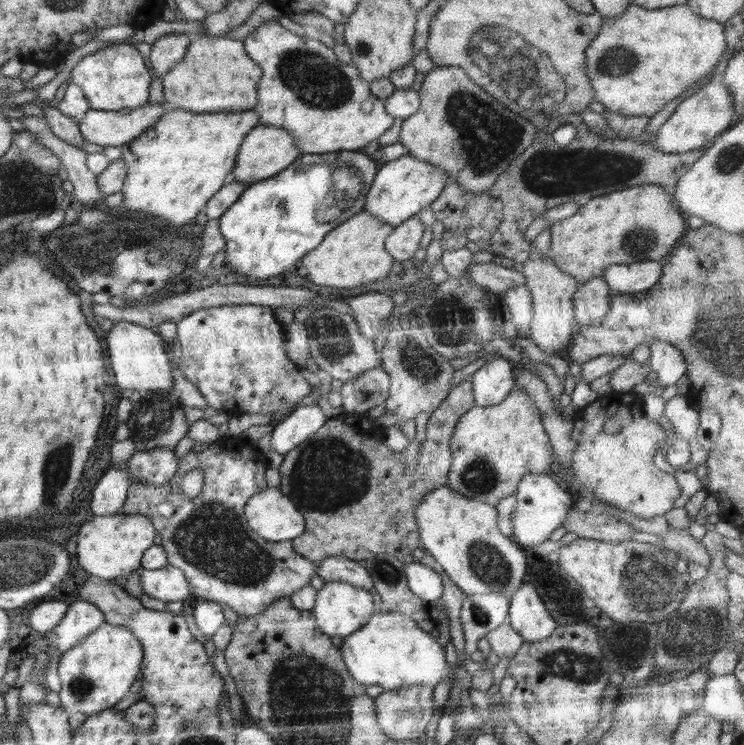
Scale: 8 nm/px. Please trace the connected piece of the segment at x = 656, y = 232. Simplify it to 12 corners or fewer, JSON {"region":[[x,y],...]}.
{"region":[[667,188],[590,199],[550,228],[582,285],[665,260],[688,229]]}

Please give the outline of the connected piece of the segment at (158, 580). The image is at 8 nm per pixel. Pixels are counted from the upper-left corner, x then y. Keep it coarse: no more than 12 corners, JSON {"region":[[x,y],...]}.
{"region":[[170,563],[142,568],[144,594],[168,603],[191,594],[184,571]]}

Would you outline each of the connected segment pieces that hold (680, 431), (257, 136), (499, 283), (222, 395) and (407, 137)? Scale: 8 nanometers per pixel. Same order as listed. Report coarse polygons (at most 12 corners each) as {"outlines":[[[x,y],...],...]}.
{"outlines":[[[677,394],[663,416],[687,441],[697,435],[699,411]],[[260,125],[244,138],[225,185],[274,177],[300,156],[288,131]],[[494,262],[472,263],[462,276],[501,297],[525,276]],[[273,307],[177,322],[209,406],[287,417],[310,392]],[[460,67],[425,73],[408,155],[473,193],[530,147],[535,121]]]}

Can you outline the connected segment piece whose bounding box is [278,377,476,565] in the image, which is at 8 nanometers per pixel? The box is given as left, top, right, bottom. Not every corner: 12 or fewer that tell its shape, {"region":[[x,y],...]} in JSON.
{"region":[[472,379],[431,412],[418,464],[364,413],[284,455],[278,489],[316,562],[420,546],[415,508],[447,484]]}

